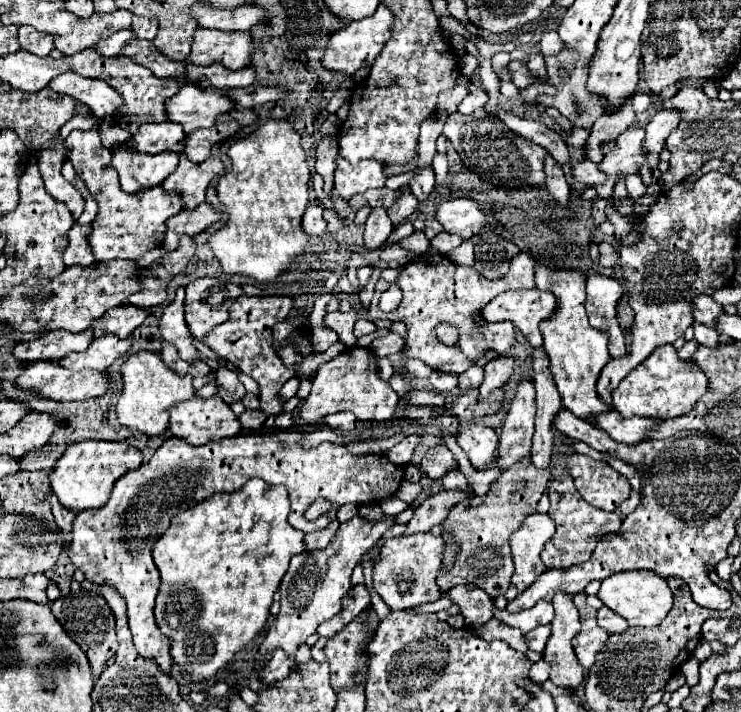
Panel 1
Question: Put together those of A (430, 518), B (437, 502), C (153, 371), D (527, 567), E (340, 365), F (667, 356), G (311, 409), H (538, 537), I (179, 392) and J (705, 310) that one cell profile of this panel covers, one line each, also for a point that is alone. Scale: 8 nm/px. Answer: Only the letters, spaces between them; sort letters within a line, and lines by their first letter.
A B
C I
D H
E G
F
J

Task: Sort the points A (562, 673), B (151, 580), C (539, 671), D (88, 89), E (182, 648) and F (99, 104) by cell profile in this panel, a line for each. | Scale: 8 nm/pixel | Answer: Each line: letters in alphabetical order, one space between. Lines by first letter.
A
B
C
D F
E

